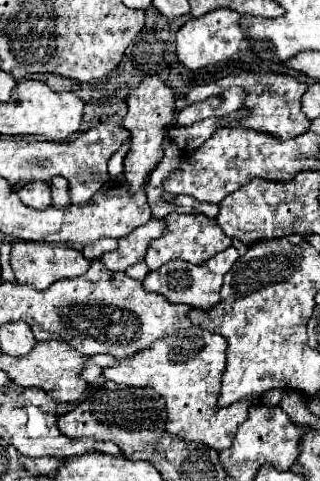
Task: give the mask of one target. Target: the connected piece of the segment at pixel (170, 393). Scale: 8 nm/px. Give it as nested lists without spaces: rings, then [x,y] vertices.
[[[189,327],[185,335],[169,335],[157,341],[151,349],[137,353],[131,359],[121,359],[115,367],[107,367],[103,375],[109,381],[131,385],[131,387],[151,387],[165,399],[167,423],[165,431],[183,441],[205,443],[217,451],[231,447],[237,425],[248,417],[251,405],[261,403],[260,399],[244,399],[232,406],[219,407],[217,397],[221,389],[221,375],[225,371],[225,349],[227,341],[219,333],[209,333],[201,327]]]

